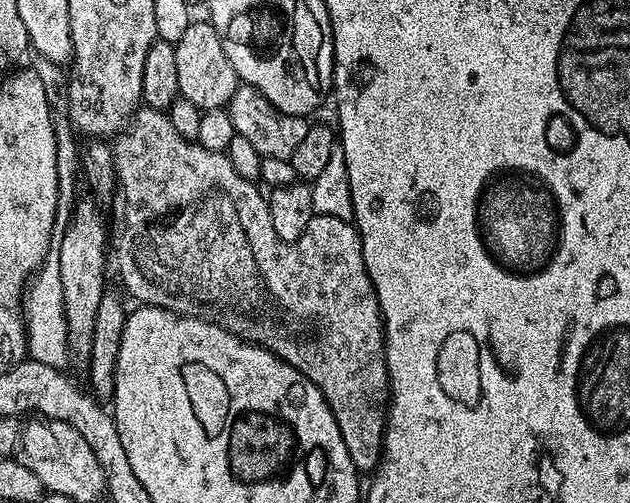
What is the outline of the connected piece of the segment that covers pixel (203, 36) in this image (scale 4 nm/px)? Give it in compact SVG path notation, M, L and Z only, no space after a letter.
M208 21L191 22L184 37L174 44L176 49L176 74L180 81L179 96L201 111L221 111L229 108L232 97L240 85L236 69L232 69L232 61L228 61L228 53L224 53L224 45L216 33L216 29Z

